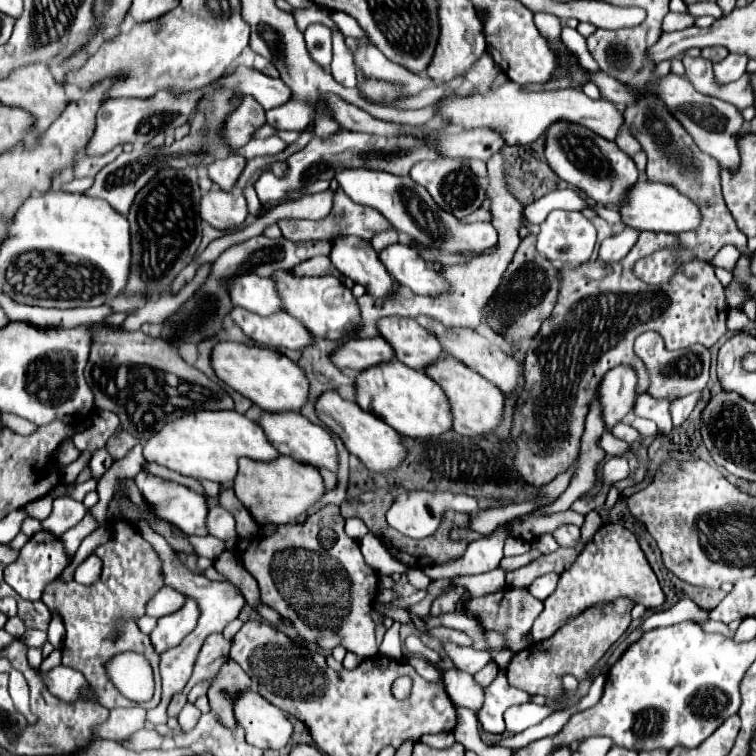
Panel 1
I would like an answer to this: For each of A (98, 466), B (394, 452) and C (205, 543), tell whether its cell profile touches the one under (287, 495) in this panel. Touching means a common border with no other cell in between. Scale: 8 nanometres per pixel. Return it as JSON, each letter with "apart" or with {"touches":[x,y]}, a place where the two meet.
{"A":"apart","B":"apart","C":"apart"}

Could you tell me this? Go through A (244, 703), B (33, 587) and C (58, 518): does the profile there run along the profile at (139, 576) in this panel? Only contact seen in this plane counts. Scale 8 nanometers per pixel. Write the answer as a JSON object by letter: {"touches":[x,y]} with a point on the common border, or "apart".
{"A":"apart","B":{"touches":[46,585]},"C":"apart"}

